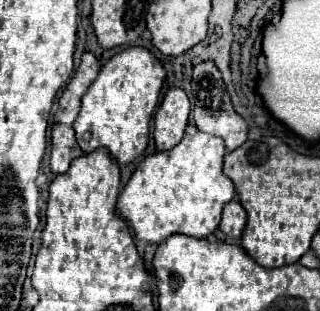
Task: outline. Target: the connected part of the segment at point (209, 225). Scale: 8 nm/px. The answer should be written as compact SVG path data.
M198 131L196 135L184 135L182 141L172 151L158 151L146 157L130 177L122 195L118 197L118 213L130 223L134 237L146 243L162 243L166 237L174 233L184 233L190 237L208 237L218 229L222 209L236 195L232 179L228 179L222 171L222 161L226 155L226 145L220 137Z

